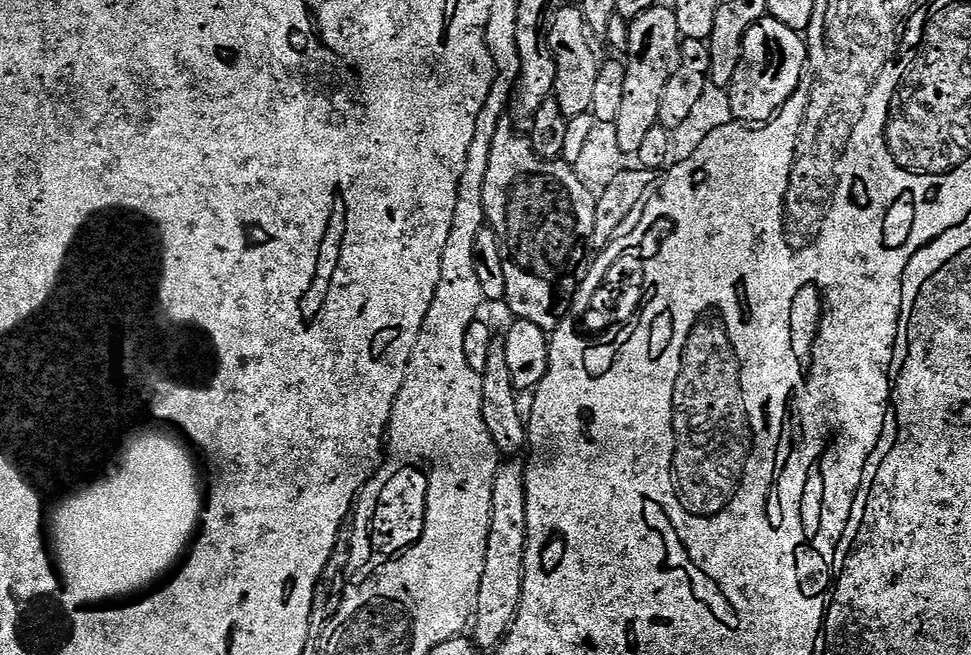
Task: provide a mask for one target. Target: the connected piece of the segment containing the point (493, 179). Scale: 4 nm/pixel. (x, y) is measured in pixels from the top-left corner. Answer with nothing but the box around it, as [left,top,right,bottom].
[484,118,597,334]

